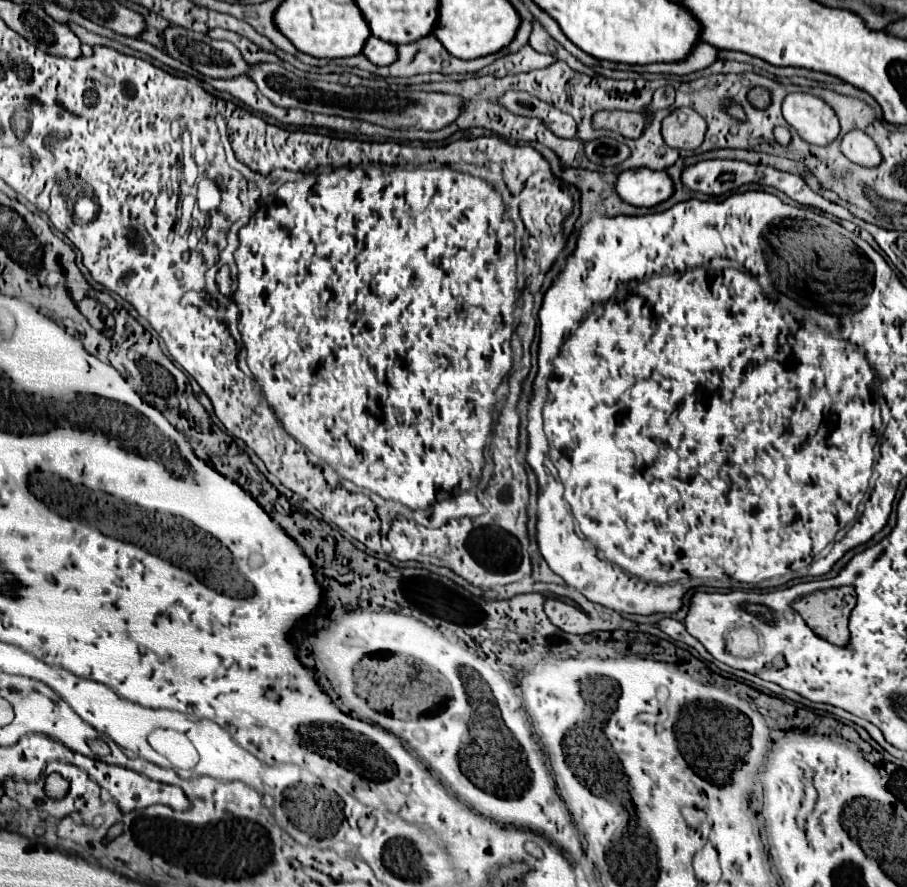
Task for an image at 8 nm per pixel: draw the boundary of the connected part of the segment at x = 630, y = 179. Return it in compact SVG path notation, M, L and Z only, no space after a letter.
M627 170L617 178L617 194L633 206L653 208L675 194L675 184L665 170Z

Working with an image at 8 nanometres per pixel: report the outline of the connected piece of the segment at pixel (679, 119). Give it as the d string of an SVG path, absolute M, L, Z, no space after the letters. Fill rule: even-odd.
M675 108L663 120L661 134L671 148L697 150L705 138L705 120L691 108Z

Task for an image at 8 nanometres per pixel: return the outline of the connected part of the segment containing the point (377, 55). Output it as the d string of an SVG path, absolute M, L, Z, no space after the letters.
M375 36L367 38L361 54L365 54L365 58L371 60L375 66L387 66L397 58L395 46L387 44L387 42L379 42L379 38L375 38Z

